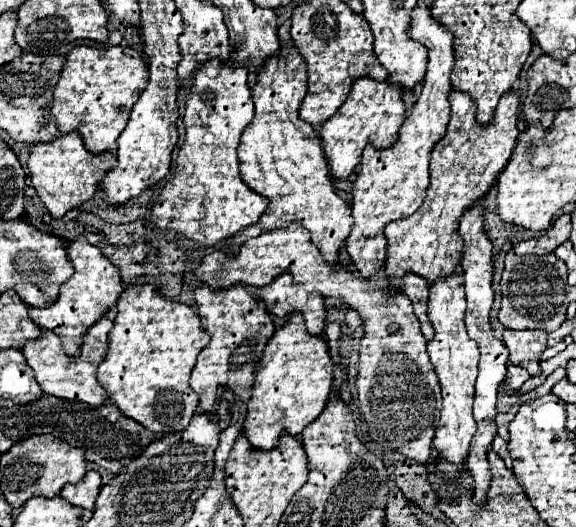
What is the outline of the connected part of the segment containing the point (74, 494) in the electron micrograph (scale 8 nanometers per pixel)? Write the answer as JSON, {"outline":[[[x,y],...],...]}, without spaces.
{"outline":[[[89,470],[87,476],[83,480],[79,480],[77,484],[63,486],[61,496],[73,506],[79,506],[79,508],[85,508],[85,510],[93,510],[95,508],[95,500],[99,496],[99,490],[101,490],[101,476],[99,476],[99,472]]]}

